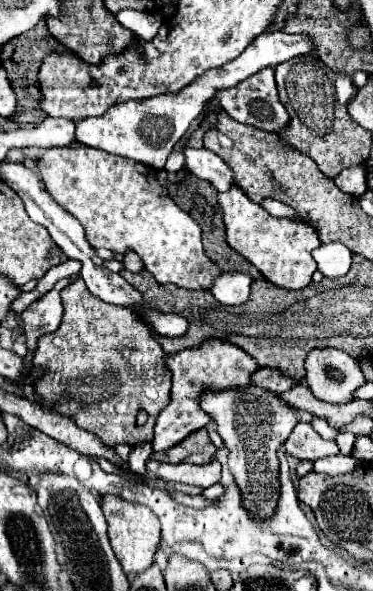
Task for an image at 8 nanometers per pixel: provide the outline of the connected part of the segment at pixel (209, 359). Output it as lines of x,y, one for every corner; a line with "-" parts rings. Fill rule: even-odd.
204,341
200,349
190,349
190,351
184,349
174,357
168,355
166,363
172,371
172,399
158,415
154,441
152,441
154,451
166,451
178,445
180,441
184,441
184,437
188,437
192,431
198,431
210,423
210,417
204,415
198,403
200,389
204,389
204,385
212,385
212,389
248,385
250,375
260,369
260,365
248,353
226,341

